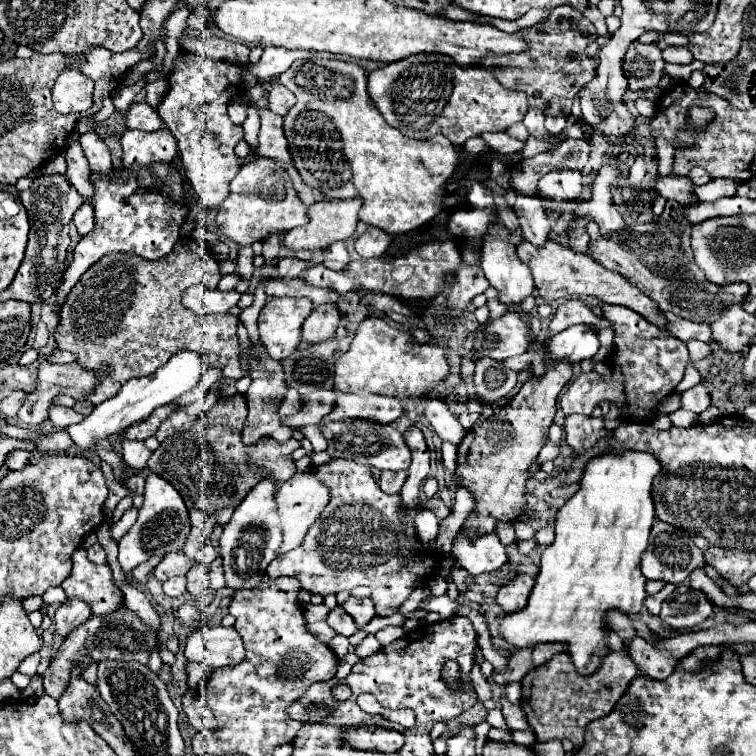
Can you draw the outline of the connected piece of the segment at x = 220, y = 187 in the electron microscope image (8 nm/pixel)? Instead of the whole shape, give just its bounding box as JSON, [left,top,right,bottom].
[158,52,244,208]

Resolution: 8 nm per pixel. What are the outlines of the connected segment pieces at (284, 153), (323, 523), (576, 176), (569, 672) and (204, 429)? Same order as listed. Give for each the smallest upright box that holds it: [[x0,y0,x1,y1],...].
[[256,110,290,162],[266,458,442,616],[538,168,582,200],[520,648,638,746],[148,394,300,626]]

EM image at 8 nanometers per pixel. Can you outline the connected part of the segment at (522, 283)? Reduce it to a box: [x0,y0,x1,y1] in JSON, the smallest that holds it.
[482,222,534,304]

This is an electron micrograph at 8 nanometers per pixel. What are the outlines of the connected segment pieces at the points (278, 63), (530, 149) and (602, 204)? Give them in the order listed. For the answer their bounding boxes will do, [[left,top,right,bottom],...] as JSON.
[[252,46,314,82],[520,137,552,158],[574,160,624,234]]

